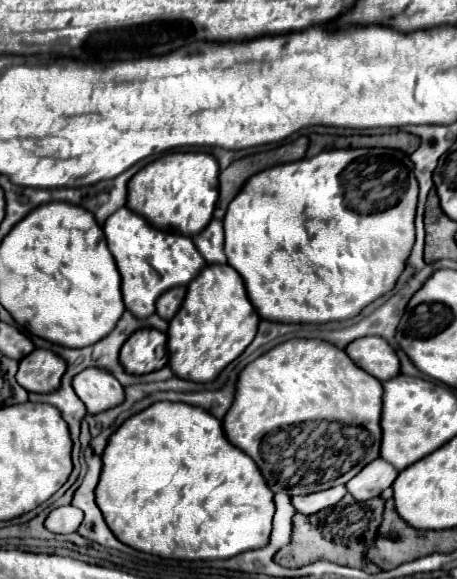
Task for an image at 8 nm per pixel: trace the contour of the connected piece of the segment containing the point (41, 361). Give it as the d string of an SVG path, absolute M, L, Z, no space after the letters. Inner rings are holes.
M34 350L24 360L20 360L16 380L28 392L48 394L60 388L64 372L64 360L56 356L52 350Z

